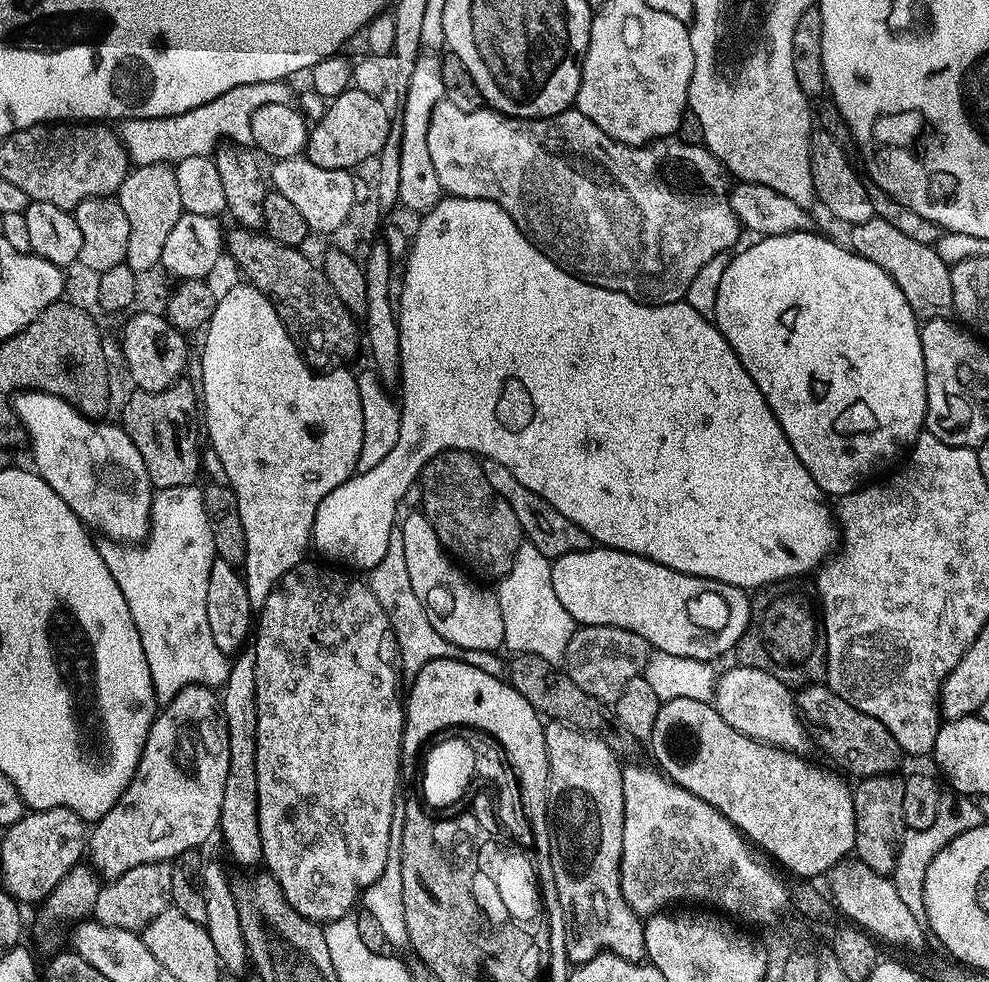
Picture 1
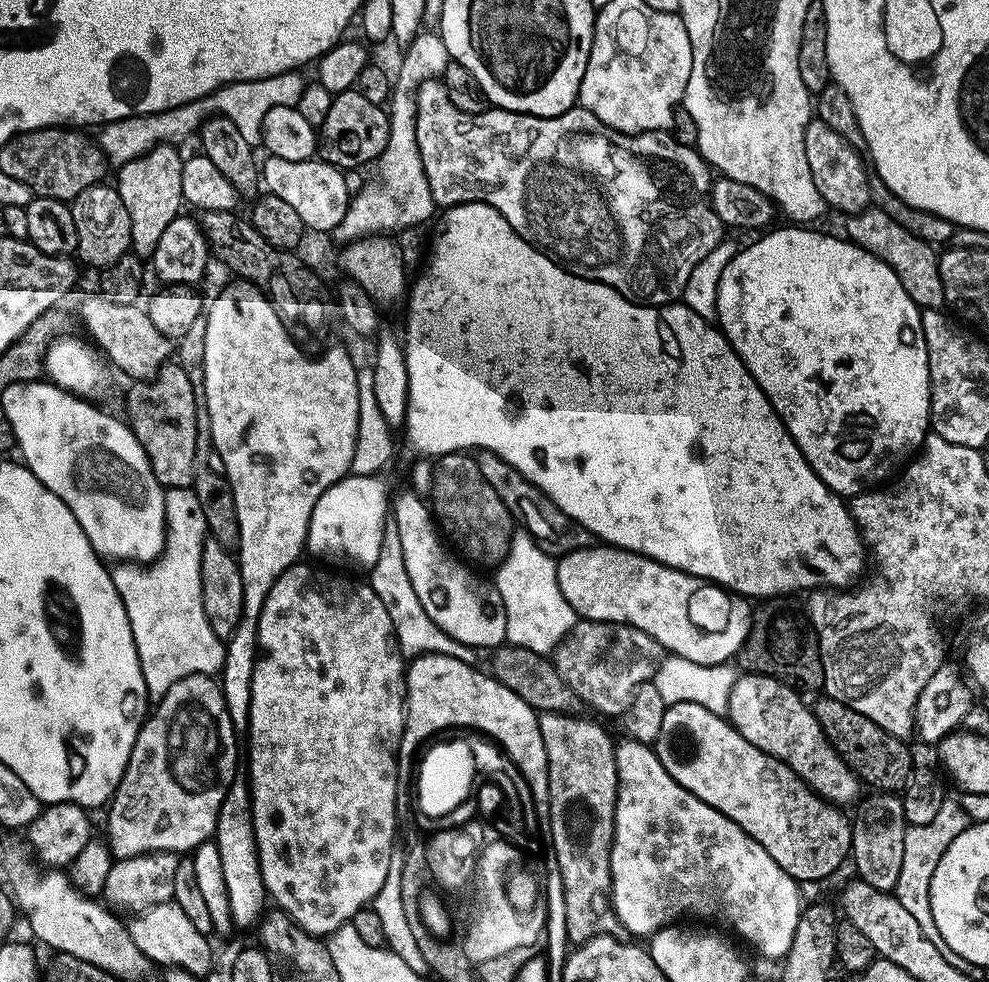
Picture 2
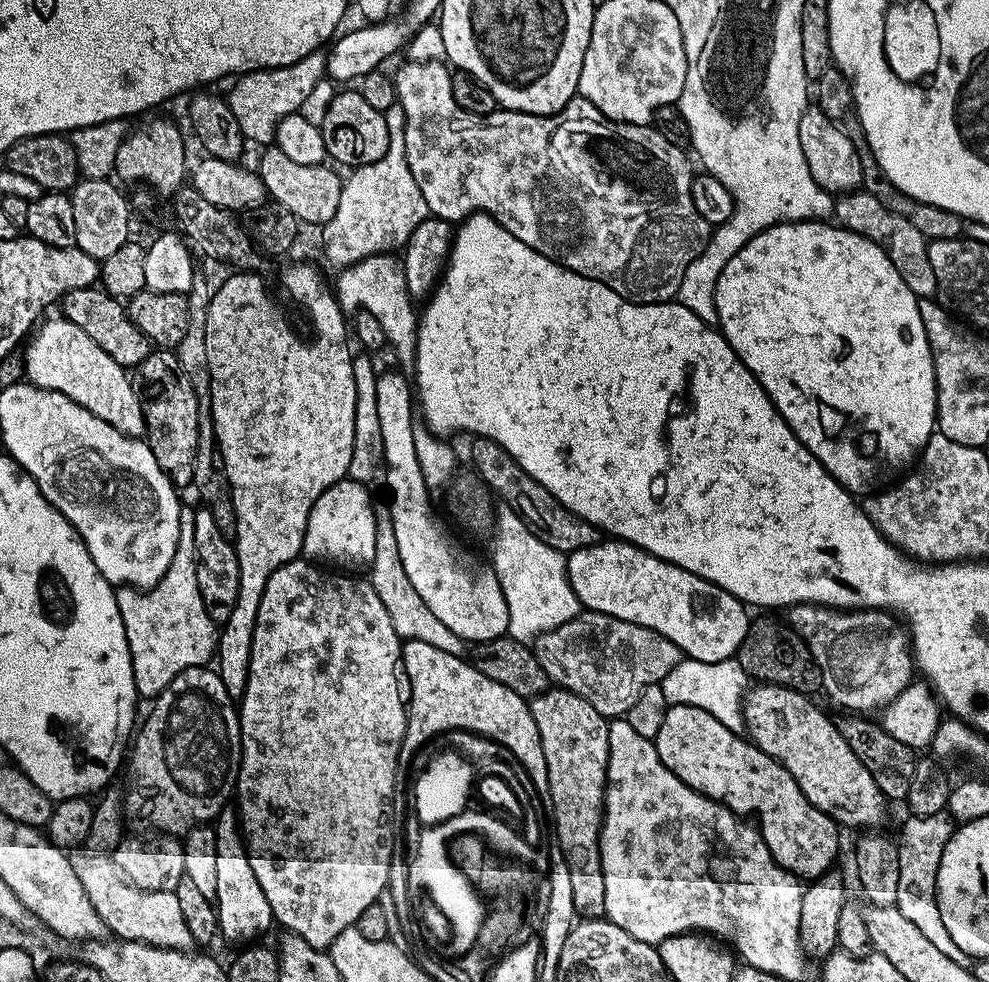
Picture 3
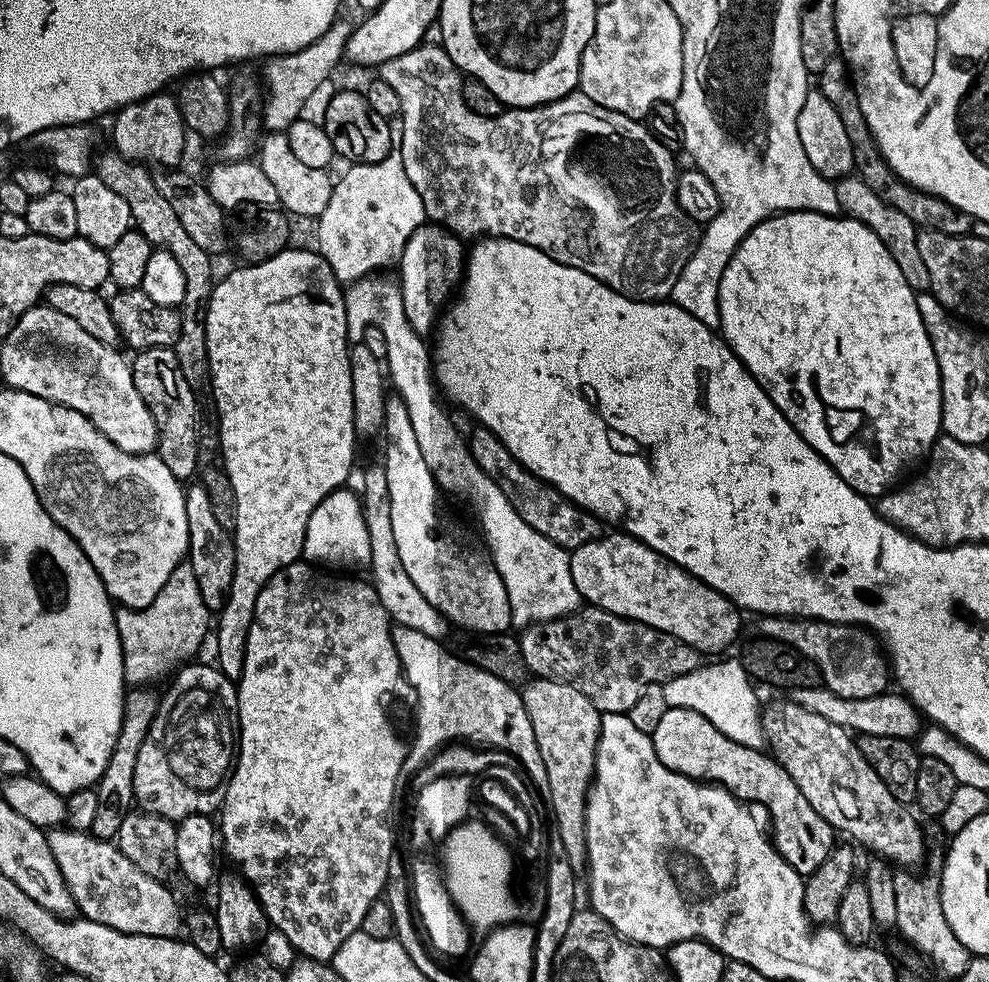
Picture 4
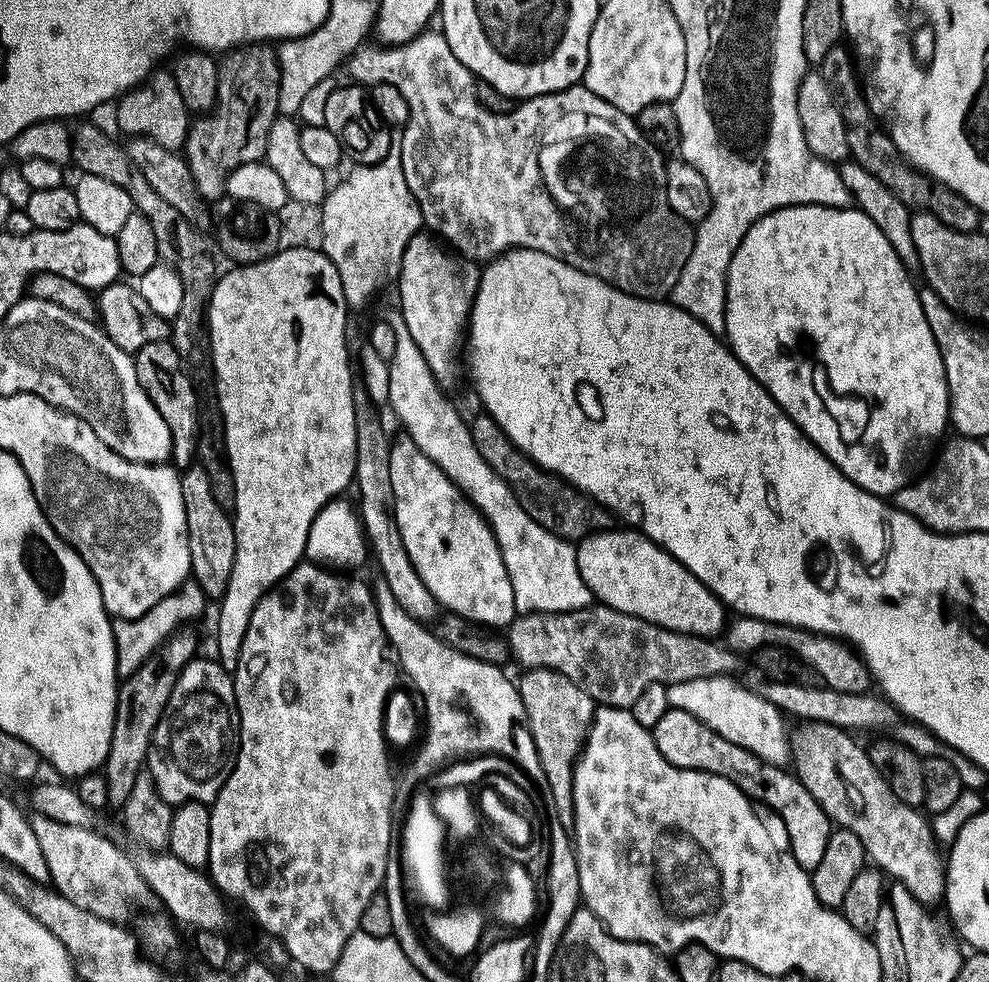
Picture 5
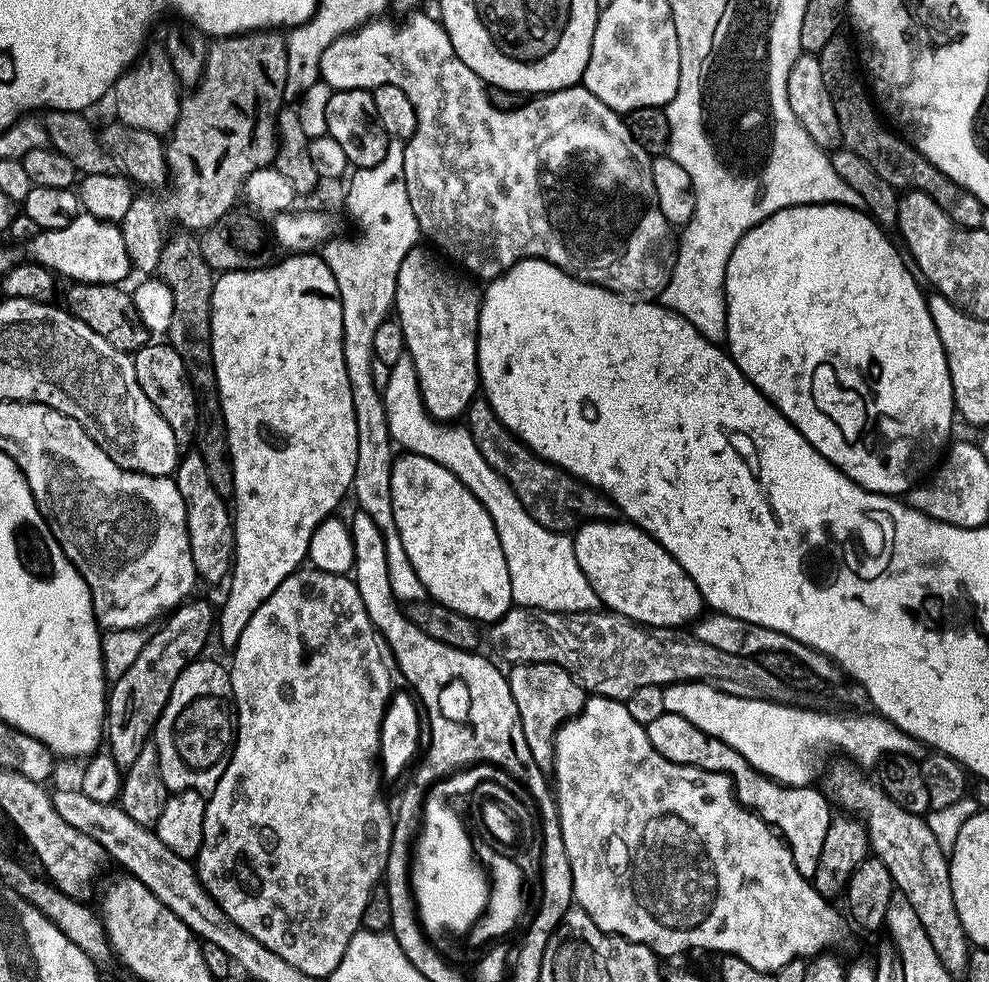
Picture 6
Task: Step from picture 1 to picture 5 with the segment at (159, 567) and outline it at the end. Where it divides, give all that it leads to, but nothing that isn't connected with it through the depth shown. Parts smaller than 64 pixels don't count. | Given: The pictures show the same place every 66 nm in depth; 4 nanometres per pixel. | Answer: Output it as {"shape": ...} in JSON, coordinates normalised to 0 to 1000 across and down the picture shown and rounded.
{"shape":[[[191,589],[182,596],[178,602],[174,603],[164,613],[157,615],[148,625],[144,625],[134,631],[113,632],[113,645],[115,646],[115,658],[117,659],[117,687],[124,690],[135,686],[160,658],[164,658],[168,652],[178,645],[179,642],[193,636],[193,631],[198,631],[206,623],[208,608],[206,603],[198,596],[198,592]]]}

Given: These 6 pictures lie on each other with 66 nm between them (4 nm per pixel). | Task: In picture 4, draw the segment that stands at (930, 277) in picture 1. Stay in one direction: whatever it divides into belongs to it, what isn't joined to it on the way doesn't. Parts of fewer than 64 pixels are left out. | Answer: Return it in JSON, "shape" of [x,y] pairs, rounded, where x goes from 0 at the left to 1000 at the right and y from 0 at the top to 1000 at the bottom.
{"shape":[[[865,177],[852,179],[849,183],[844,184],[844,188],[852,219],[856,220],[858,224],[872,226],[872,230],[880,230],[880,234],[884,234],[884,238],[888,238],[888,242],[892,242],[892,246],[900,255],[904,267],[908,267],[908,272],[912,274],[916,287],[920,287],[920,291],[926,298],[939,296],[940,278],[936,276],[936,267],[932,264],[931,257],[928,256],[926,228],[920,226],[920,222],[916,222],[916,218],[904,214],[904,210],[892,206],[892,202],[888,202],[888,198],[884,198],[884,193],[880,193],[880,189],[876,189],[876,185],[872,185]]]}

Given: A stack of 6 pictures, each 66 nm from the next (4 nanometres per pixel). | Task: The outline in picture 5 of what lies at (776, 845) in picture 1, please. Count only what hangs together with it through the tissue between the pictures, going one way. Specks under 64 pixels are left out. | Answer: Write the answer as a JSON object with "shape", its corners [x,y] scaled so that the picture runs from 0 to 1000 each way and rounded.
{"shape":[[[676,721],[669,731],[657,742],[663,763],[677,776],[687,782],[701,782],[707,786],[717,786],[733,790],[738,796],[745,798],[756,811],[757,815],[778,819],[789,830],[793,838],[793,847],[797,850],[796,863],[807,882],[814,888],[821,889],[831,878],[831,870],[835,870],[837,851],[843,845],[837,830],[823,817],[821,810],[811,800],[800,785],[792,781],[776,778],[765,772],[761,766],[748,762],[742,756],[730,752],[718,739],[714,739],[706,731],[694,723]]]}

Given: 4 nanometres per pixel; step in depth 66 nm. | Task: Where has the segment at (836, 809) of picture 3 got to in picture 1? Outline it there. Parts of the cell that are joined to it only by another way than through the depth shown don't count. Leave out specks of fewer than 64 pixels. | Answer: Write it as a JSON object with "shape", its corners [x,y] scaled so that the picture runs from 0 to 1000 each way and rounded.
{"shape":[[[743,678],[727,685],[724,693],[722,720],[725,727],[746,747],[754,747],[772,758],[796,762],[806,768],[816,767],[819,751],[813,734],[805,724],[805,711],[798,698],[787,695],[783,686]]]}

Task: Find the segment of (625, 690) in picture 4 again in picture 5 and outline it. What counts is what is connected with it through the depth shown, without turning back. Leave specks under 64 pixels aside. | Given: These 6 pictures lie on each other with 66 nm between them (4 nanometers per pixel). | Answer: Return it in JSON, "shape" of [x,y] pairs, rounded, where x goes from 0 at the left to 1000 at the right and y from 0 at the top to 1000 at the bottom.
{"shape":[[[604,614],[602,617],[585,619],[579,623],[531,623],[523,626],[522,630],[514,636],[512,641],[512,651],[514,654],[514,662],[519,673],[530,676],[531,681],[536,680],[558,680],[564,686],[568,686],[576,695],[580,695],[584,699],[588,699],[588,703],[593,703],[593,707],[597,707],[597,711],[603,714],[604,718],[612,721],[633,721],[638,722],[641,711],[645,711],[645,707],[649,707],[649,703],[653,703],[653,699],[658,697],[694,697],[703,692],[714,692],[723,688],[743,689],[751,682],[752,676],[749,665],[739,664],[731,655],[725,654],[720,650],[711,648],[699,648],[693,644],[683,644],[676,640],[670,640],[664,635],[653,633],[649,629],[641,629],[637,625],[629,625],[620,619],[614,619],[612,615]]]}

